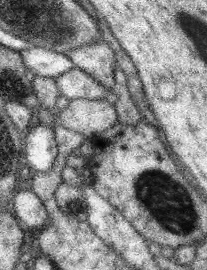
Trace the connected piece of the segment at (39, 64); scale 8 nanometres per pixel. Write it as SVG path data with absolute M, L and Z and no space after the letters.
M32 46L19 52L22 65L35 76L56 78L73 67L67 54Z

